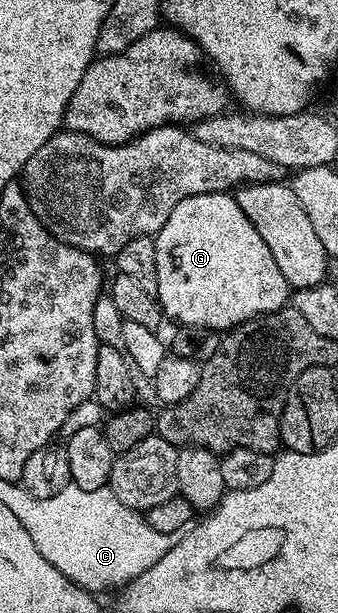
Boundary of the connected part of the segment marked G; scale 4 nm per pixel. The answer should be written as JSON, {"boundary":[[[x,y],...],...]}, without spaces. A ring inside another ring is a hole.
{"boundary":[[[230,192],[206,193],[205,195],[193,195],[189,199],[181,199],[177,207],[165,219],[165,227],[154,234],[155,246],[157,247],[157,291],[155,296],[159,302],[159,307],[163,311],[164,318],[175,320],[179,325],[200,325],[206,329],[216,331],[230,331],[243,324],[244,321],[251,321],[254,317],[264,317],[266,313],[275,313],[284,308],[289,301],[289,286],[285,275],[281,275],[281,270],[277,268],[277,263],[273,255],[269,255],[269,247],[265,247],[265,239],[257,235],[257,227],[249,223],[245,211],[235,202],[234,196]]]}

